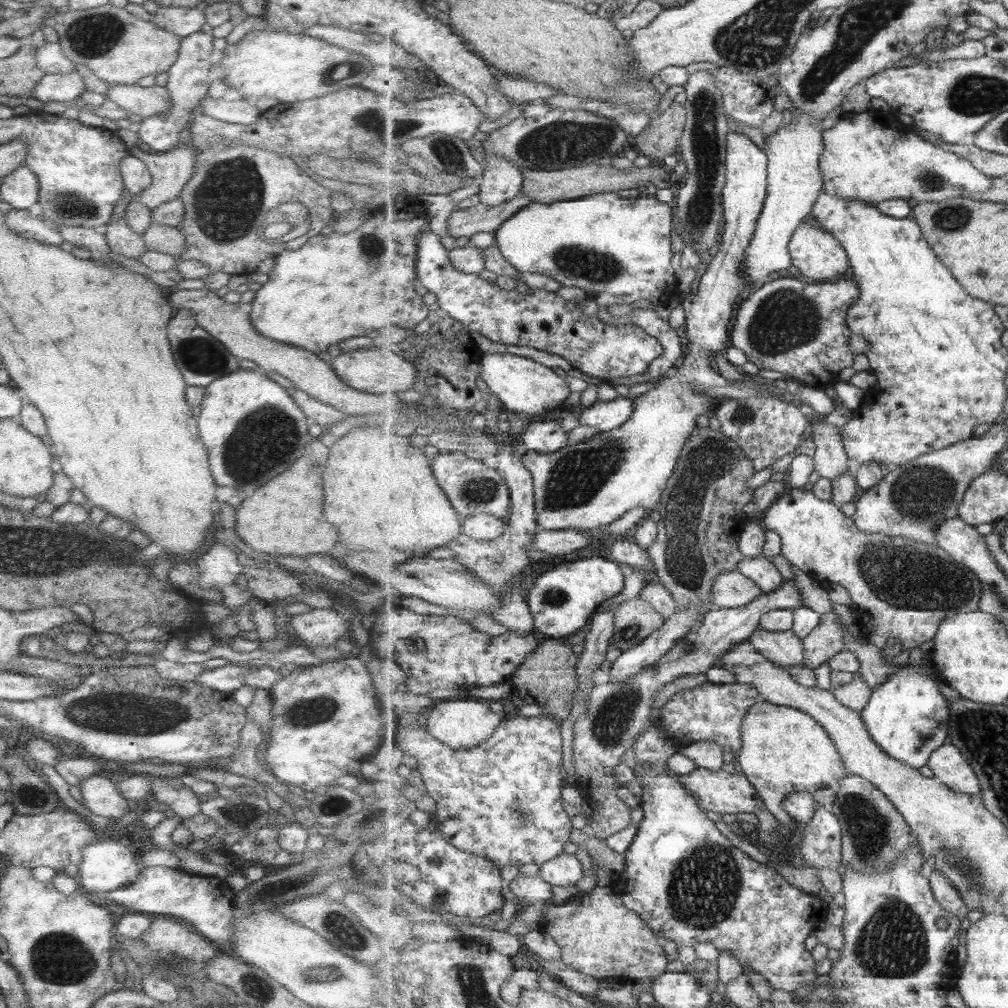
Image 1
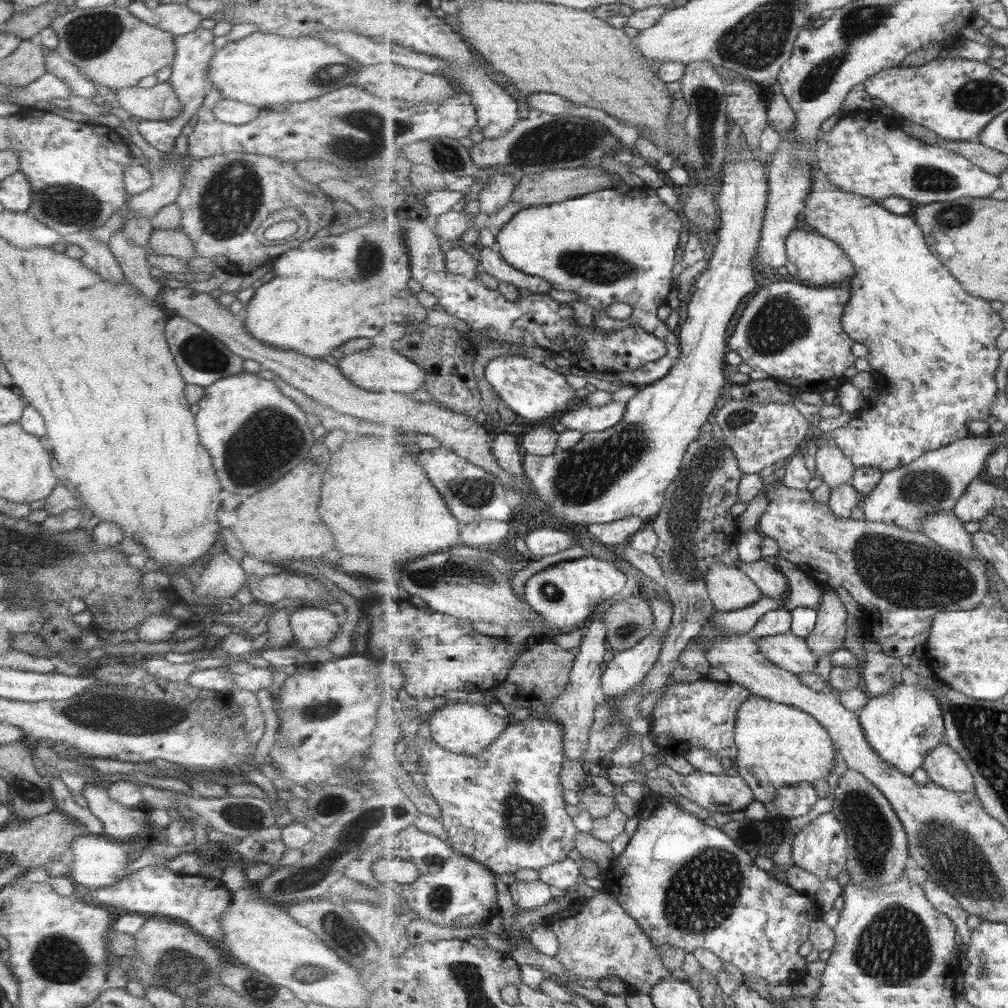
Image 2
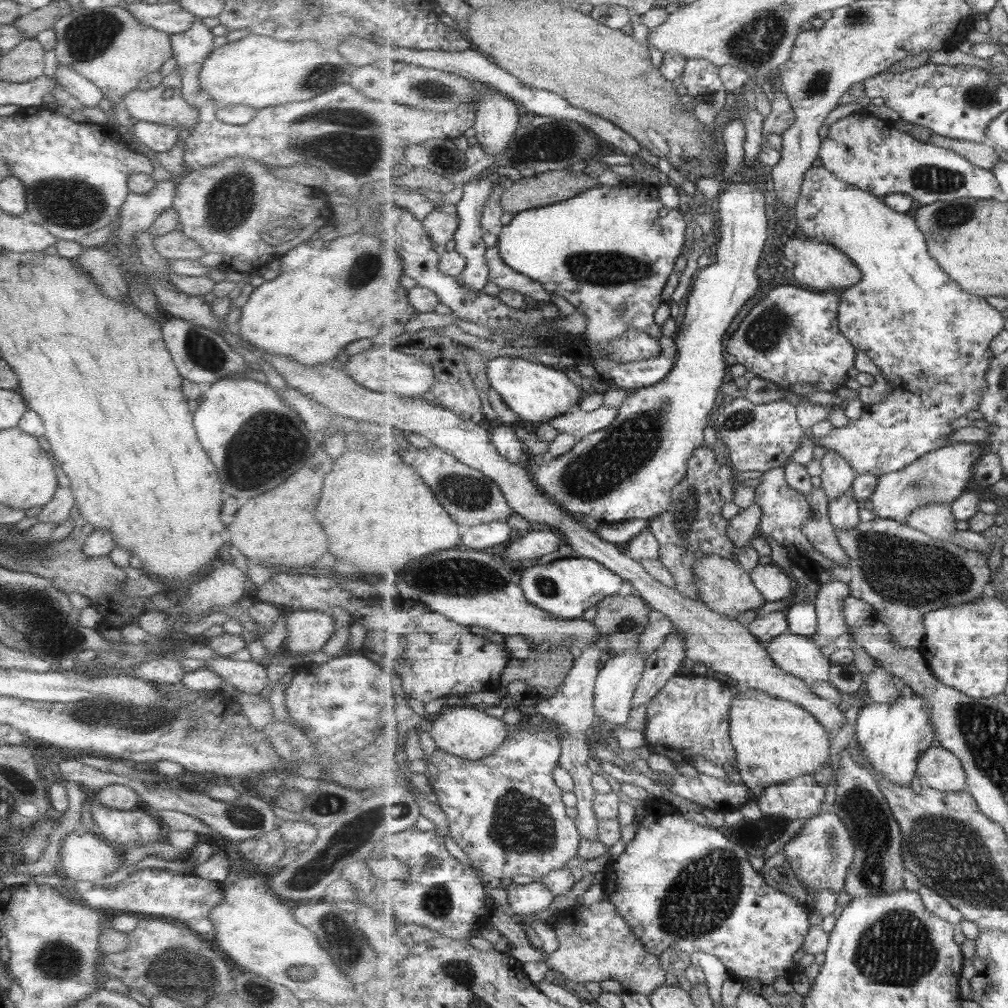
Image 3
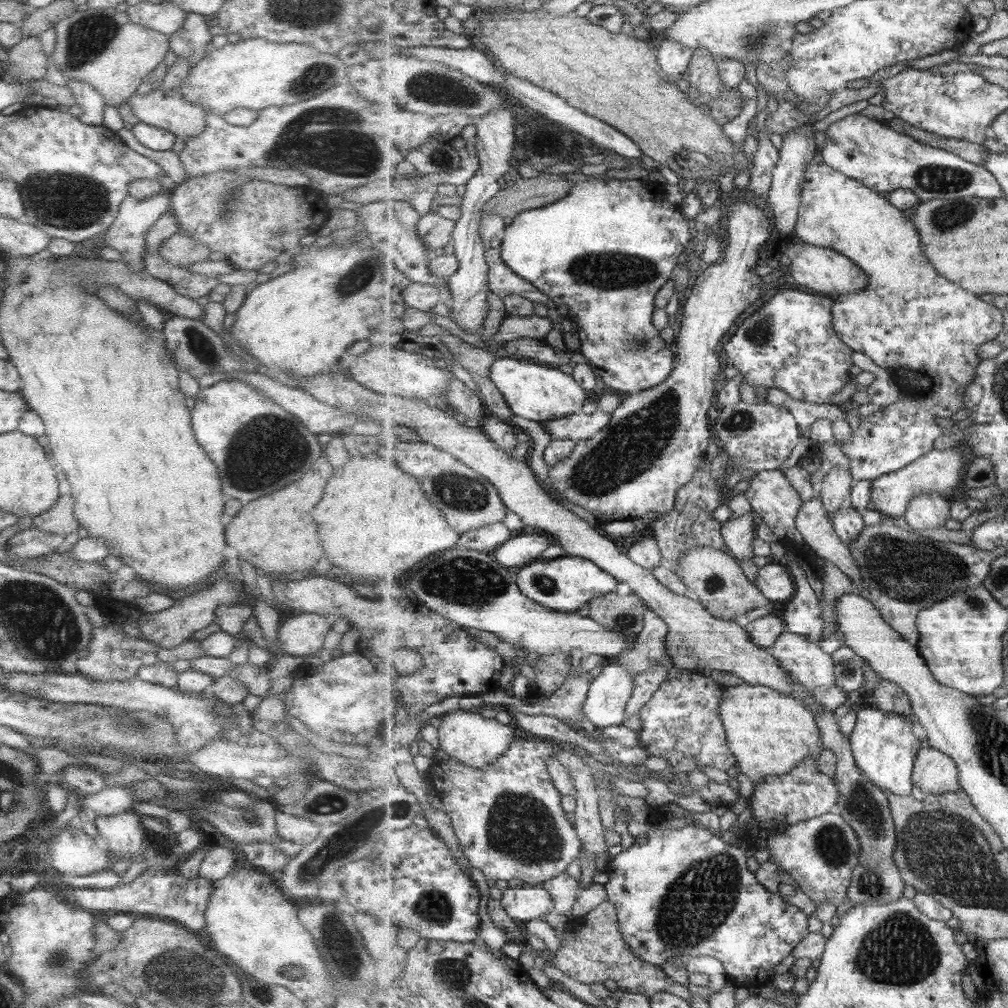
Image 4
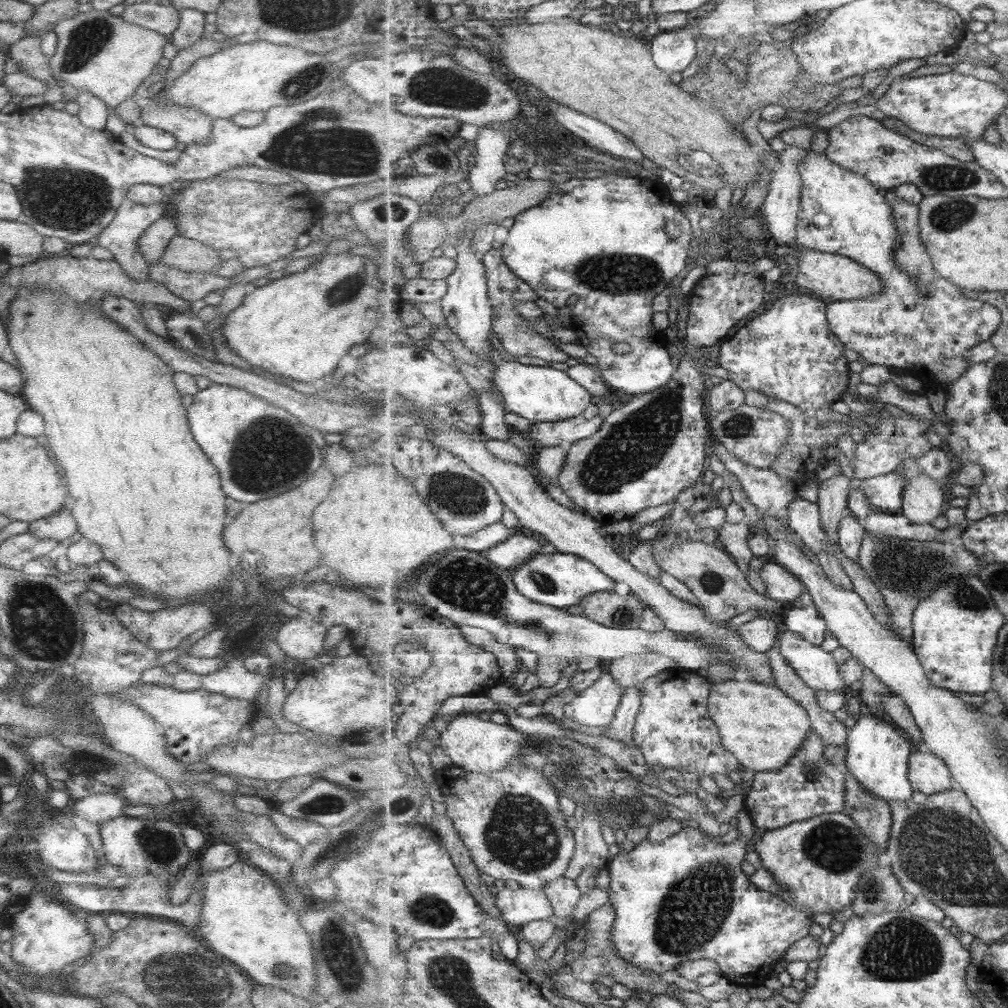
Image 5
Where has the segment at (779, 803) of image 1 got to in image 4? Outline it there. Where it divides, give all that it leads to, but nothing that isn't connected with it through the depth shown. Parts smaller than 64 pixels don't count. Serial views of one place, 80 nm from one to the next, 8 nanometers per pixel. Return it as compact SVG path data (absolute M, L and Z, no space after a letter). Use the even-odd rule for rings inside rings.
M741 683L735 686L724 687L722 701L720 702L720 717L727 730L728 747L737 757L740 772L751 778L754 786L766 776L781 776L791 772L801 761L807 757L815 757L825 749L821 745L821 730L818 727L815 712L803 701L792 697L777 689L763 685Z

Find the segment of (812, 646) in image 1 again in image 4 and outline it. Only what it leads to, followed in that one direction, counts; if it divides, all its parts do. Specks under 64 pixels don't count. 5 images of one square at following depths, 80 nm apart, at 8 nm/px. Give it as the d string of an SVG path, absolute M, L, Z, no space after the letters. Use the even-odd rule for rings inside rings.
M824 559L822 571L824 573L825 591L823 591L823 597L819 600L821 601L822 617L826 622L827 634L831 634L838 630L834 608L839 602L839 596L855 593L857 588L855 588L851 577L847 576L843 570L829 559Z

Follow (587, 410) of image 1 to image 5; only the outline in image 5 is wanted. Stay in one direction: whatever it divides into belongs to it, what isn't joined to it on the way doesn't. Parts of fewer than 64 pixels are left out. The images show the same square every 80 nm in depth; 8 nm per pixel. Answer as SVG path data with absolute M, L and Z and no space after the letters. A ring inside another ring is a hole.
M583 415L576 419L557 421L556 423L532 423L530 437L537 442L537 448L555 447L564 442L576 443L578 440L593 436L603 424L604 419L597 415L589 420Z

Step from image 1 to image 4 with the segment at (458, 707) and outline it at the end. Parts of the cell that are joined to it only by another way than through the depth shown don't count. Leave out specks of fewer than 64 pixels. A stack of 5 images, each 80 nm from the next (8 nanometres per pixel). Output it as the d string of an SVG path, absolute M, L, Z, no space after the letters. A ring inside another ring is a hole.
M458 710L445 714L437 728L438 742L448 755L473 768L485 768L501 758L517 741L520 731L513 724L501 724L495 719L481 716L480 711Z

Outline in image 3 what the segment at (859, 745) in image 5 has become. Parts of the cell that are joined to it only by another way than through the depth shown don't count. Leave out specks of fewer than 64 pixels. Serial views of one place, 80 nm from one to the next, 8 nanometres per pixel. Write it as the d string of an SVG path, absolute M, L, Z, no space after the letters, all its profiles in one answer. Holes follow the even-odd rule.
M904 694L893 704L872 702L862 706L856 722L857 741L878 776L894 784L910 786L916 777L920 756L937 744L937 731L928 715L930 706L920 694Z

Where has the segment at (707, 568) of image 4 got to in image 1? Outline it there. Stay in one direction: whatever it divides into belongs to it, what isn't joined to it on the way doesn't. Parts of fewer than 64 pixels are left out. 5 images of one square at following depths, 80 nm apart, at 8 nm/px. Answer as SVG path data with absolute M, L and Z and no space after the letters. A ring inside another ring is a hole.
M739 570L722 572L714 582L713 606L717 609L742 608L764 595L760 586Z

